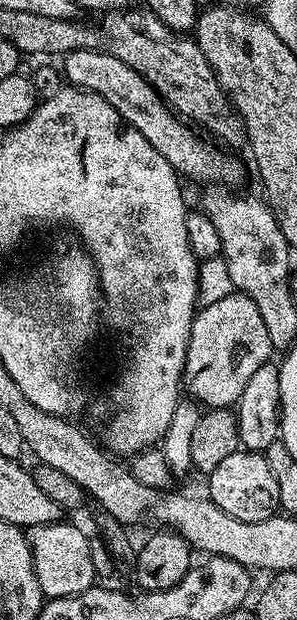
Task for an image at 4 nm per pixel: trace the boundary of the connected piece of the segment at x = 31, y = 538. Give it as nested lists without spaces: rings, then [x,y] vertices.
[[[68,520],[53,521],[50,525],[30,525],[25,537],[31,547],[31,559],[39,587],[46,598],[77,597],[83,591],[94,588],[97,572],[91,563],[91,540],[77,525],[68,525]]]

